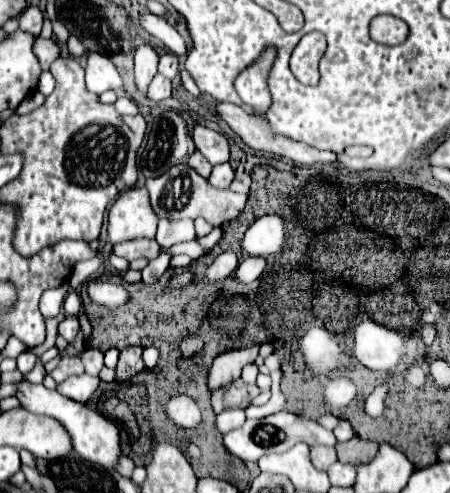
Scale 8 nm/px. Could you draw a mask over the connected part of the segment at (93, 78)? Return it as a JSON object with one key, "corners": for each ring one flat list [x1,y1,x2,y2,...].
{"corners":[[88,53,86,65,86,87,100,95,104,91,122,91,122,77,118,75,112,61,100,53]]}

